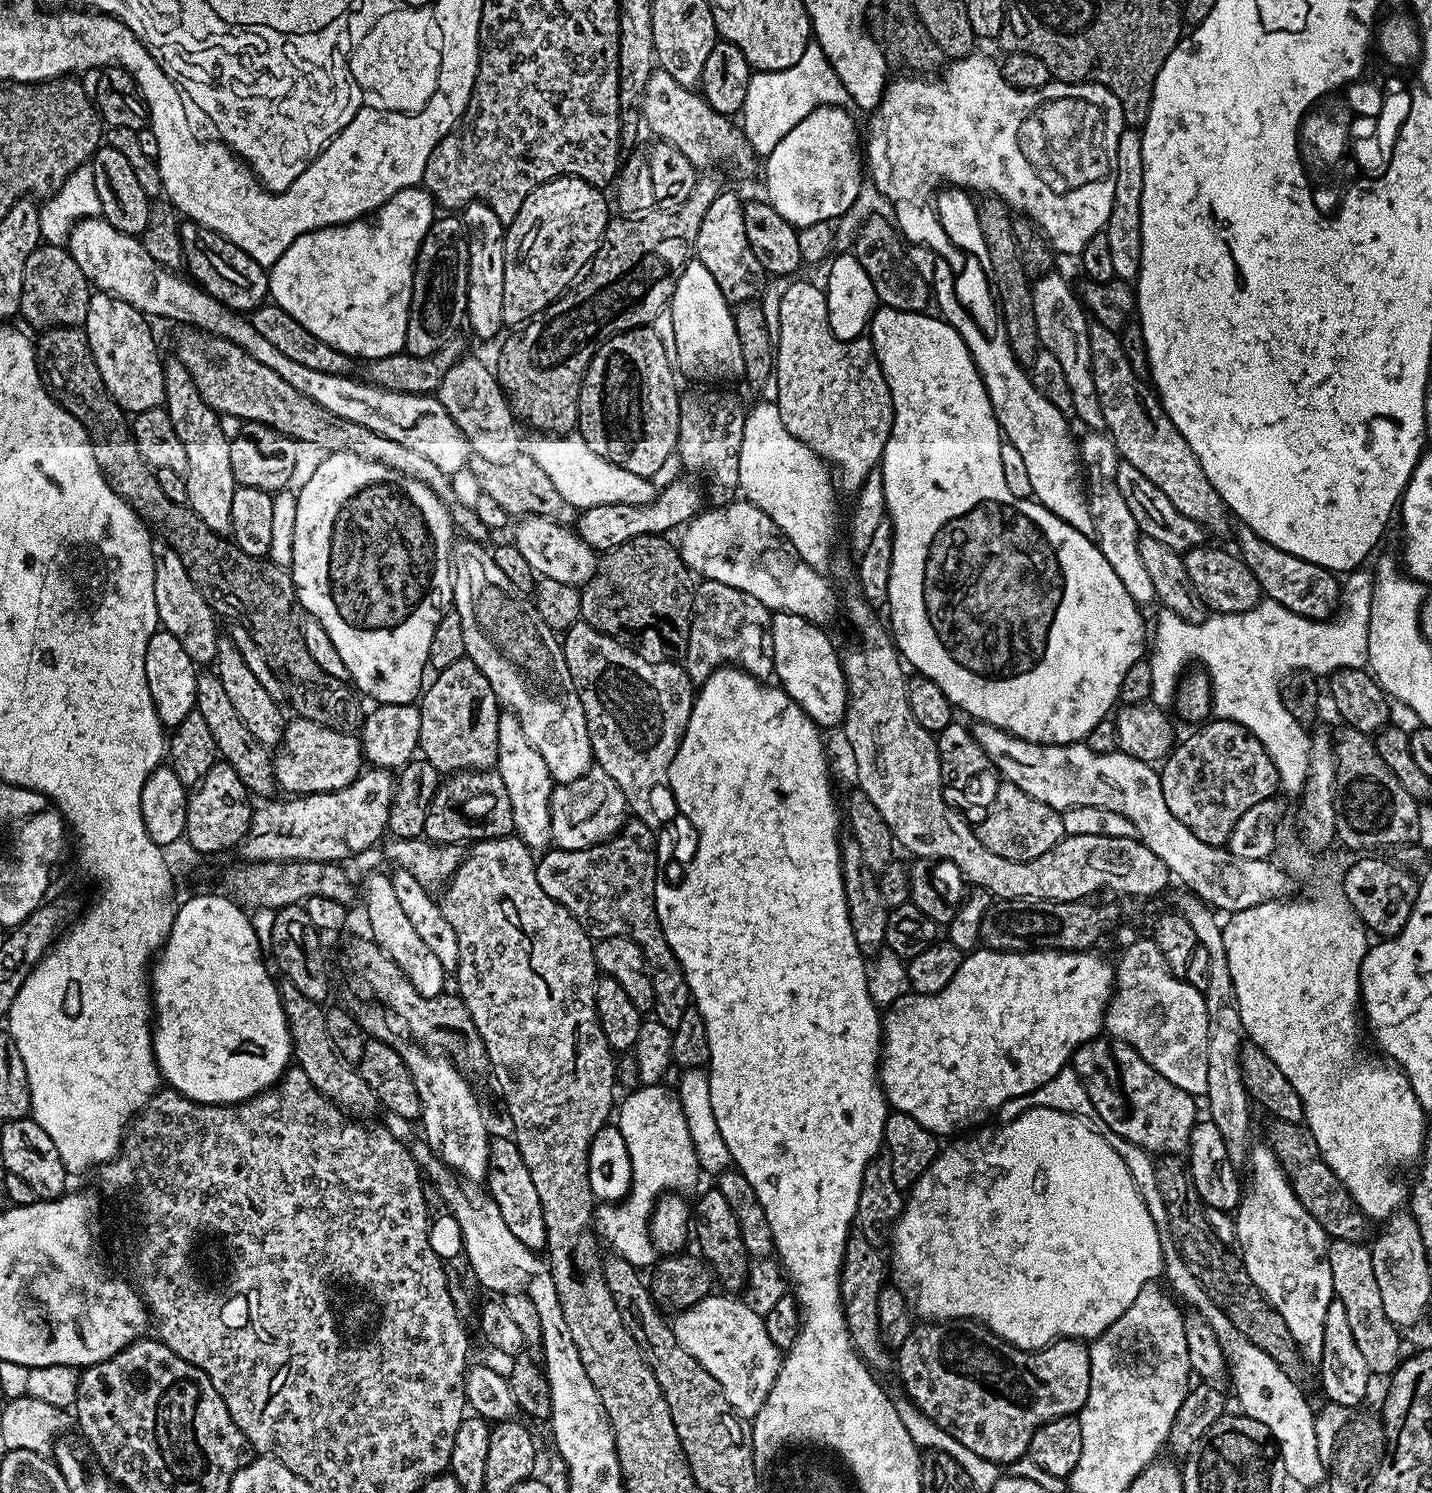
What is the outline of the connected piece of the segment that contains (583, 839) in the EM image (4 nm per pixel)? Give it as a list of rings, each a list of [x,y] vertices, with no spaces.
[[[598,766],[593,767],[585,779],[557,787],[553,791],[551,805],[551,843],[557,849],[566,851],[593,847],[600,841],[612,838],[625,825],[626,813],[629,811],[628,803],[624,800],[622,790],[618,790],[614,778],[607,776]]]

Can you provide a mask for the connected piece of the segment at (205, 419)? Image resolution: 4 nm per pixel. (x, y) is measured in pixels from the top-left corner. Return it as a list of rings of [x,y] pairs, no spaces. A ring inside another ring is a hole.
[[[175,358],[169,359],[164,365],[164,403],[163,407],[168,409],[170,422],[174,422],[174,431],[178,433],[178,439],[182,441],[183,448],[186,449],[186,466],[188,471],[184,477],[186,490],[188,491],[188,507],[210,526],[210,530],[221,534],[228,534],[232,531],[230,516],[230,506],[234,503],[234,490],[238,487],[234,478],[234,469],[230,466],[230,436],[224,433],[221,417],[213,408],[209,406],[198,394],[186,366]]]

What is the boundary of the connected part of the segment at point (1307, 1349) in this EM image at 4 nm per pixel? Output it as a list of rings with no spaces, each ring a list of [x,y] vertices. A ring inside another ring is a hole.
[[[1267,1143],[1253,1147],[1250,1152],[1250,1165],[1252,1164],[1252,1177],[1247,1177],[1247,1191],[1240,1197],[1240,1206],[1234,1213],[1236,1221],[1236,1244],[1238,1255],[1244,1261],[1246,1274],[1254,1281],[1254,1286],[1262,1290],[1264,1297],[1282,1314],[1282,1322],[1286,1322],[1286,1330],[1290,1330],[1291,1337],[1298,1346],[1300,1357],[1305,1365],[1319,1365],[1322,1358],[1322,1342],[1326,1335],[1326,1310],[1330,1310],[1330,1302],[1334,1298],[1334,1282],[1330,1274],[1330,1258],[1328,1245],[1330,1238],[1318,1226],[1318,1222],[1298,1202],[1278,1158]]]

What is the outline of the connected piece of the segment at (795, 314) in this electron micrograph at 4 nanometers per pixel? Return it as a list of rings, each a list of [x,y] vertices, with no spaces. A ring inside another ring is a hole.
[[[795,280],[789,283],[782,294],[781,306],[778,307],[780,329],[775,344],[774,402],[782,414],[784,429],[814,449],[829,465],[835,468],[836,464],[839,487],[856,494],[864,487],[865,480],[877,471],[884,458],[884,447],[892,433],[892,395],[880,363],[876,361],[871,339],[840,341],[836,338],[827,321],[825,289],[819,283],[816,285],[808,280]]]

